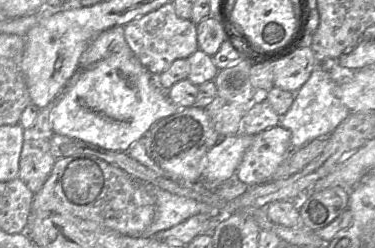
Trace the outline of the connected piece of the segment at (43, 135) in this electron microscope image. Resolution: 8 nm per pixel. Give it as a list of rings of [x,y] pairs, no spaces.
[[[78,68],[60,94],[45,108],[39,110],[33,125],[24,129],[19,178],[34,195],[42,189],[56,162],[50,149],[50,140],[54,133],[51,113],[61,98],[78,81],[82,71]]]

